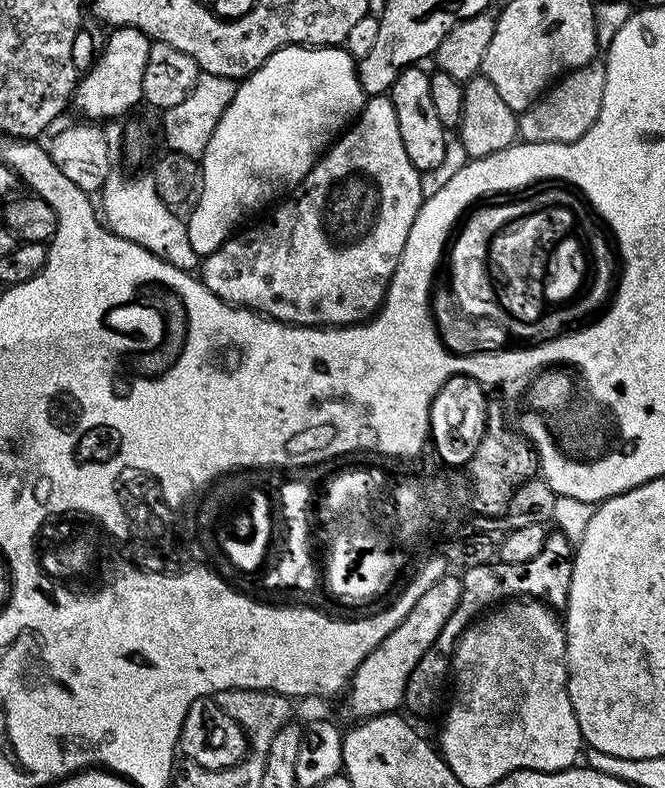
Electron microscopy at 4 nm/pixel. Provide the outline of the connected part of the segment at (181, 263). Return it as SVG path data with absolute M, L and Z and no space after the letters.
M118 166L108 172L106 182L100 191L100 210L105 227L116 236L126 238L136 245L150 250L155 256L170 262L184 271L195 271L200 257L190 243L187 223L173 209L166 206L158 197L157 187L149 173L140 176L126 176Z

